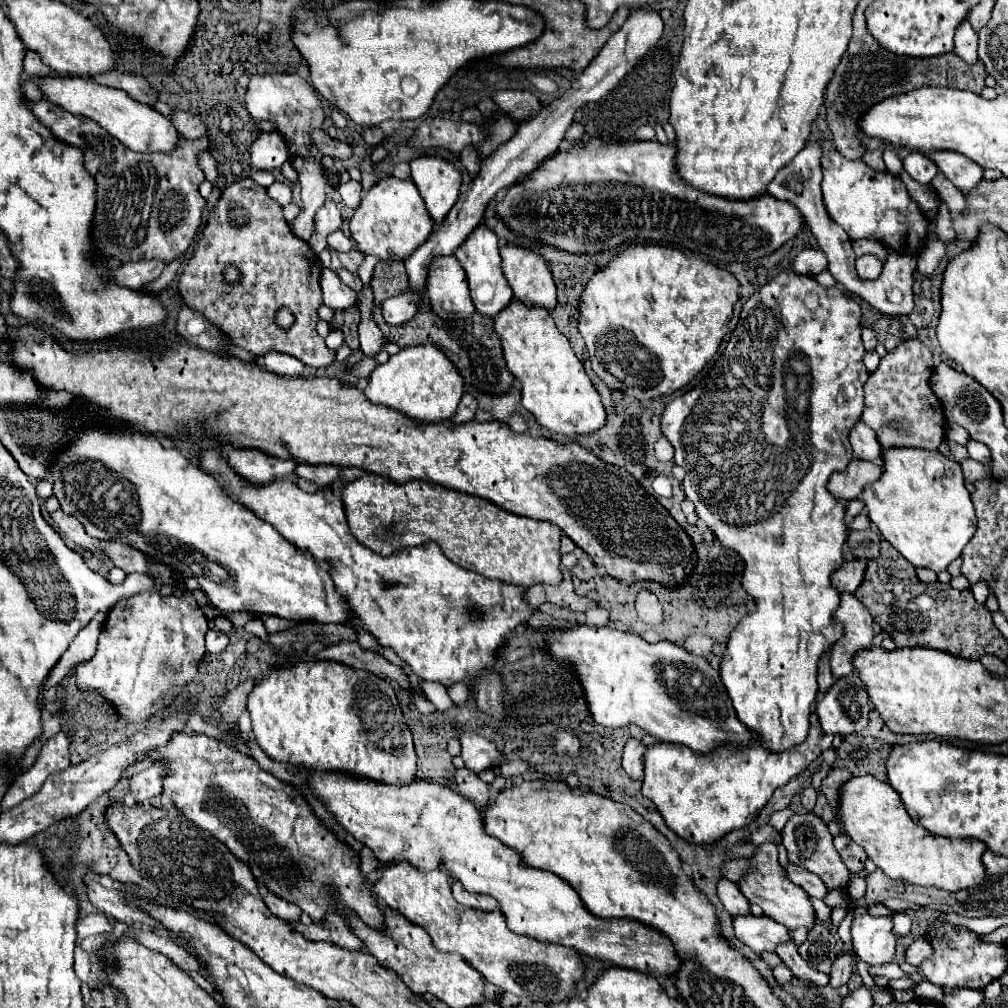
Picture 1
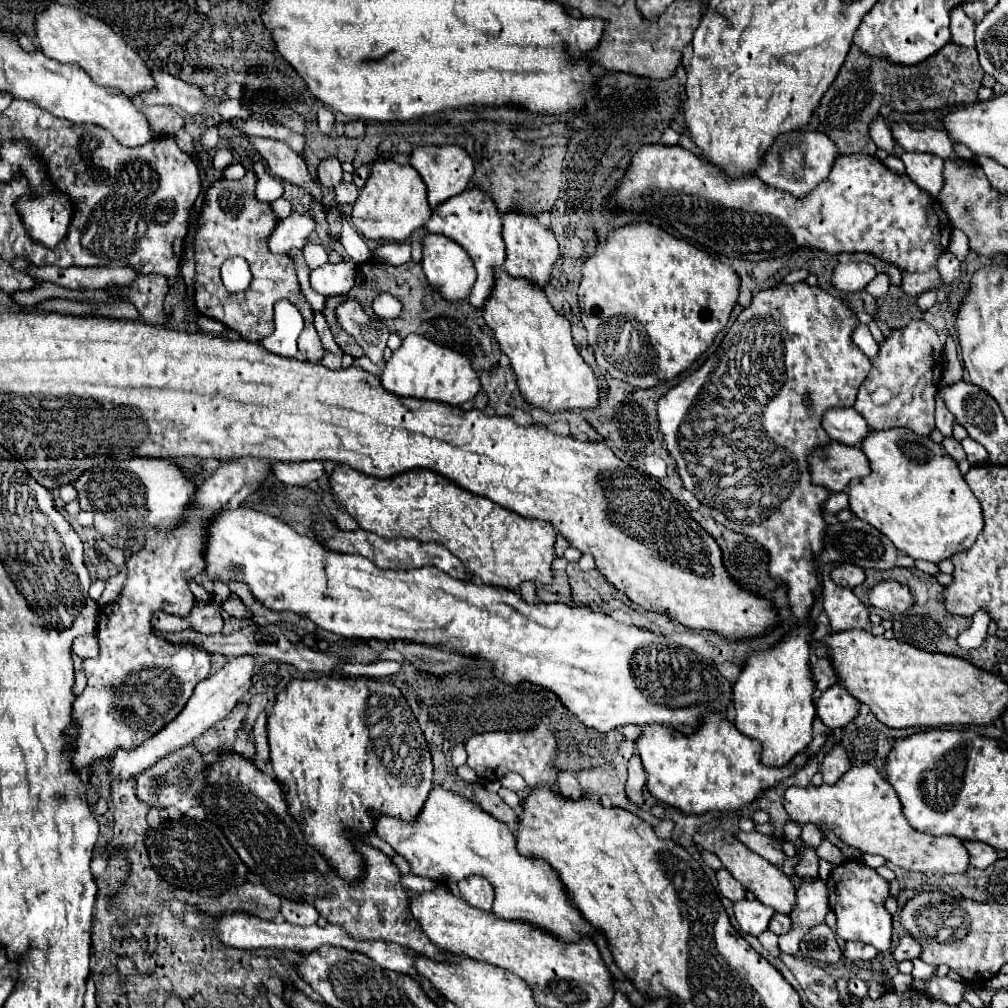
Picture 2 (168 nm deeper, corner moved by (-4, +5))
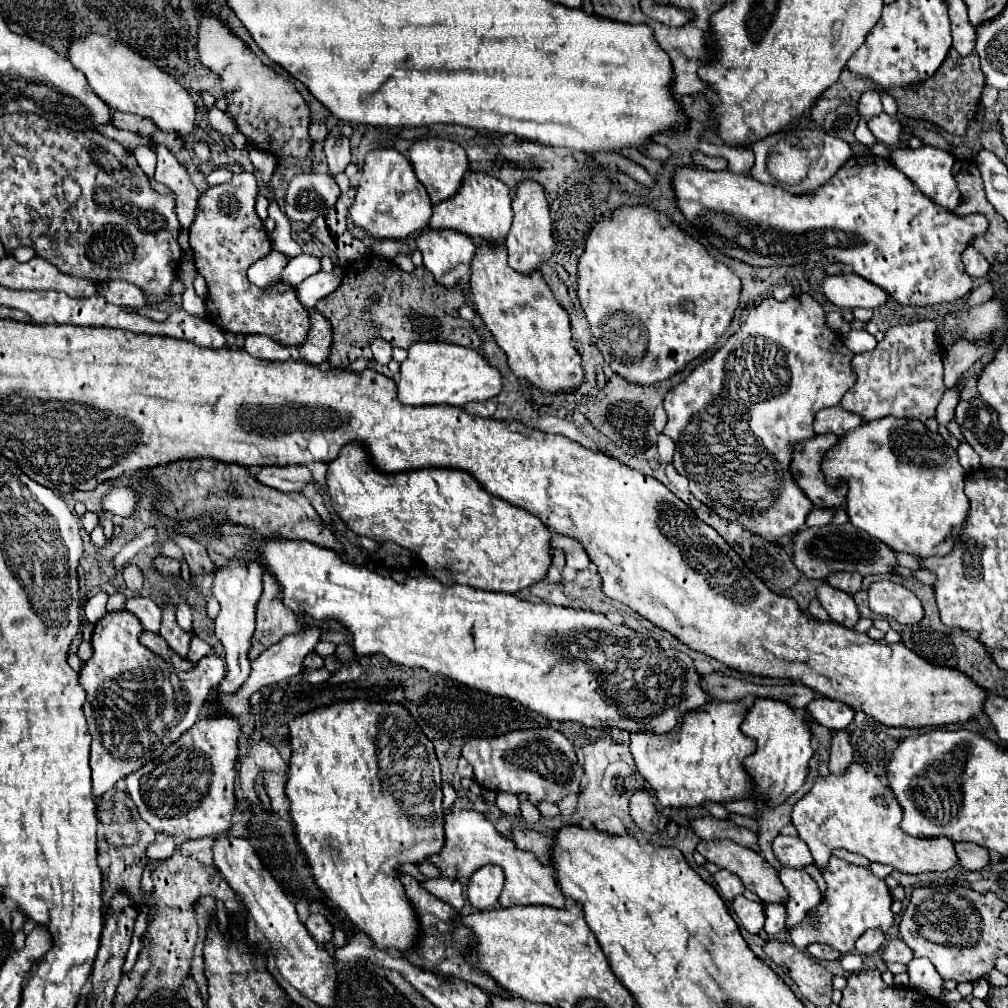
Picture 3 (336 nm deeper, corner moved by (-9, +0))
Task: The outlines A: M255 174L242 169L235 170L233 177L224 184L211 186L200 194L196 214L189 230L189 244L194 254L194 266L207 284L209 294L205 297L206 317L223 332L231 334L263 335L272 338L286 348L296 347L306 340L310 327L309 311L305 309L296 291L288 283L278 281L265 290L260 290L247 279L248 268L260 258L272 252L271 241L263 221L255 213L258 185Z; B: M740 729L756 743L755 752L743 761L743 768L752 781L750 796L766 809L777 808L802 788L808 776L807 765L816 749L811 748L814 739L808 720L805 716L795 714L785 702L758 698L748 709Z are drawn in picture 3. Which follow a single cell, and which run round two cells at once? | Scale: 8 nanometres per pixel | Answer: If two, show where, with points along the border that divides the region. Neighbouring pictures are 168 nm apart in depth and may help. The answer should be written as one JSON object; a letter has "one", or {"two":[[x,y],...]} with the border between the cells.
{"A":"one","B":"one"}

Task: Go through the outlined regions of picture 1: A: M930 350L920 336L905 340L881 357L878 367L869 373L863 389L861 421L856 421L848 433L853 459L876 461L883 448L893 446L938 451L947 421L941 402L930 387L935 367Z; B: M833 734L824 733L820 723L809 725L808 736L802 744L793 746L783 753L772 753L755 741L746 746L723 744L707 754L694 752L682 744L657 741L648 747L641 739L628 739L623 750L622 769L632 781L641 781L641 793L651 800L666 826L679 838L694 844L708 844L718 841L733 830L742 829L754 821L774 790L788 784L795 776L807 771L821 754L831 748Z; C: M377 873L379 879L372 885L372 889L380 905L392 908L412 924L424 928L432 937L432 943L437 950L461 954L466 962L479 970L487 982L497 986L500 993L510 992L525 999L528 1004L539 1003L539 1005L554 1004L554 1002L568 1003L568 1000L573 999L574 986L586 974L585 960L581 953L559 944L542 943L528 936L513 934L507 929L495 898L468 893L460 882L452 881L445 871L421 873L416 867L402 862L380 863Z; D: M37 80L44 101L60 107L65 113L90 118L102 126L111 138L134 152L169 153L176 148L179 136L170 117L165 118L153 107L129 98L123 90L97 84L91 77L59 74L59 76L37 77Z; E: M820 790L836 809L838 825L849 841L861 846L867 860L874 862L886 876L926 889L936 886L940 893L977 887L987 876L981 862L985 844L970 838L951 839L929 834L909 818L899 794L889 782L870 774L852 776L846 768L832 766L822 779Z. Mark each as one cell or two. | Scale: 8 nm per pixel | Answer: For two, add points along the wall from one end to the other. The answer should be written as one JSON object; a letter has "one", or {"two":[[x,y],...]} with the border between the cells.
{"A":{"two":[[860,421],[874,433],[876,440],[882,448]]},"B":{"two":[[646,746],[642,757],[642,780]]},"C":{"two":[[452,881],[450,883],[451,894],[461,905],[485,911],[497,909]]},"D":"one","E":{"two":[[853,777],[849,777],[839,786],[836,809]]}}

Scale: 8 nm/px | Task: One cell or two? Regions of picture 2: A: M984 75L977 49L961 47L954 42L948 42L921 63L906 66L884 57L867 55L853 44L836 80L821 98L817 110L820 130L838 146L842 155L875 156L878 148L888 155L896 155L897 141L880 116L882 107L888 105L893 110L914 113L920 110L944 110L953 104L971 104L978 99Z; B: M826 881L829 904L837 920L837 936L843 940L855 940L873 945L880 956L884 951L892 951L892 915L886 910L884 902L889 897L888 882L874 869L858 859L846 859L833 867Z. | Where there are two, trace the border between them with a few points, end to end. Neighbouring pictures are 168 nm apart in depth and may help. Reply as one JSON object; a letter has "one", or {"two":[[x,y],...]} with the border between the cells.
{"A":{"two":[[879,116],[876,116],[868,126],[868,136],[879,147]]},"B":"one"}

